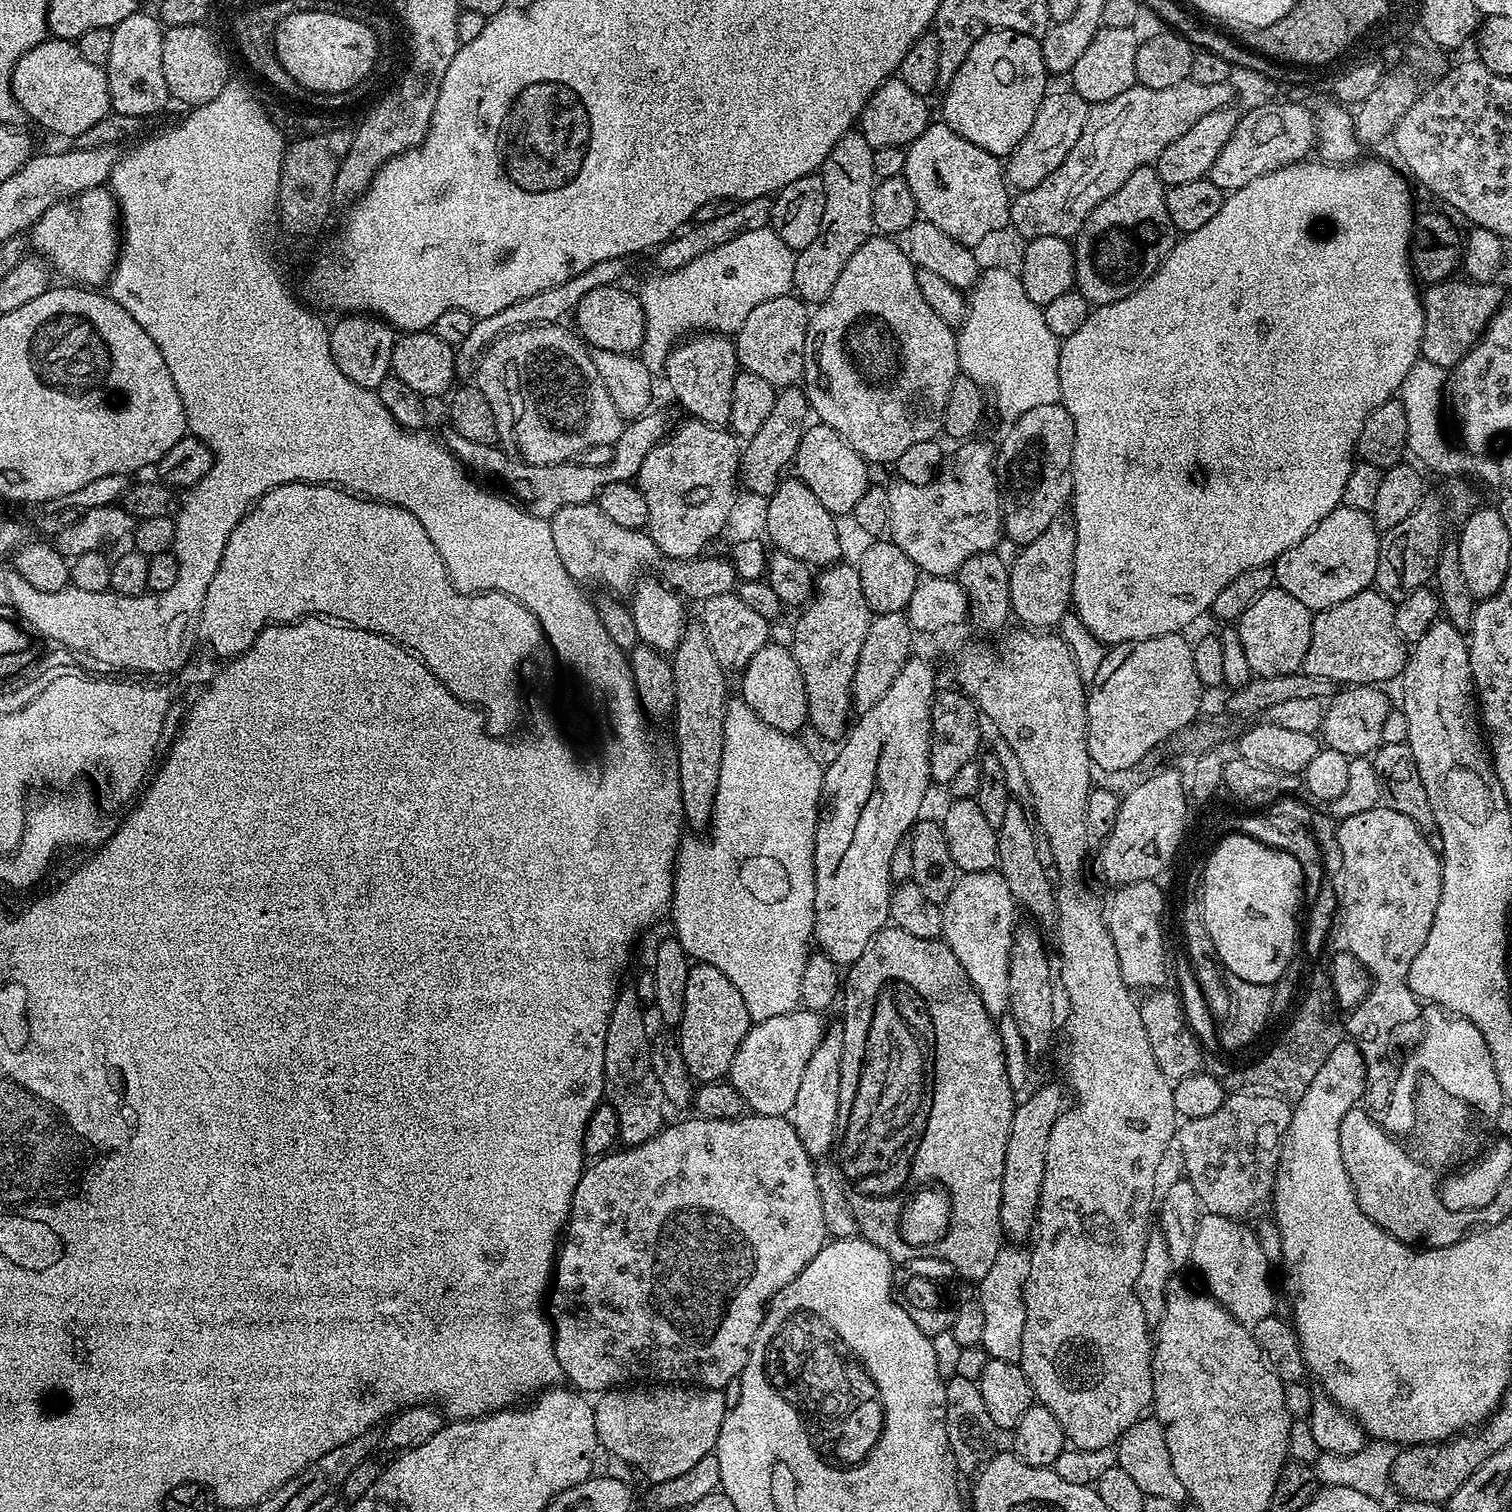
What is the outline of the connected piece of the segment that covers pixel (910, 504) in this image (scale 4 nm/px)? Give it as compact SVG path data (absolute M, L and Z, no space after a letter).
M973 438L967 442L961 443L959 446L947 453L944 457L943 464L940 465L940 472L926 486L913 486L911 482L896 478L893 484L887 485L890 494L890 518L888 519L888 532L893 544L896 544L902 550L902 554L906 554L906 558L910 558L910 562L914 562L917 569L921 573L929 576L947 576L955 577L956 571L962 566L962 562L966 562L966 558L970 558L974 554L982 554L983 552L991 552L997 547L996 543L1002 540L1002 521L1000 518L1000 481L996 478L996 466L994 463L993 445L988 445L981 438Z

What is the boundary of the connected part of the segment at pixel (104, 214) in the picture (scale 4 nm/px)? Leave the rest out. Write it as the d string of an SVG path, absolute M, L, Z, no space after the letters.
M107 187L79 192L71 200L63 200L30 229L32 244L53 269L65 276L65 281L80 286L100 286L111 277L118 255L118 205Z

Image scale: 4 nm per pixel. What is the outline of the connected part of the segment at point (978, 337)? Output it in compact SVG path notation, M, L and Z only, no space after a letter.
M988 268L981 271L970 292L968 316L956 332L956 345L961 373L978 382L1005 422L1022 418L1026 408L1059 401L1061 341L1050 334L1043 307L1030 302L1017 273Z

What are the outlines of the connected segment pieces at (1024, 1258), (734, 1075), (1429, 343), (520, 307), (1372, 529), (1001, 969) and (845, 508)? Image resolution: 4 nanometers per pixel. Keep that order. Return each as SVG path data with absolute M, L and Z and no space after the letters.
M1008 1244L1001 1247L989 1273L978 1282L976 1297L985 1315L985 1329L981 1347L987 1351L989 1359L1019 1363L1022 1352L1022 1331L1025 1325L1026 1308L1024 1284L1030 1274L1031 1253L1023 1247Z
M797 1010L778 1014L778 1018L757 1020L749 1028L746 1038L734 1054L727 1079L738 1090L745 1105L758 1116L787 1117L794 1106L798 1086L806 1062L822 1042L826 1027L825 1017L819 1012Z
M1449 278L1423 289L1424 321L1420 355L1434 362L1434 366L1451 370L1474 347L1485 326L1506 299L1506 293L1496 282L1469 282L1467 279Z
M623 259L594 262L594 266L590 266L590 270L572 276L558 286L550 286L550 290L530 294L530 298L522 298L518 302L514 302L514 306L506 306L506 310L498 310L498 314L473 319L472 329L466 342L462 342L456 348L457 377L471 377L478 367L478 361L483 356L485 348L505 332L526 328L533 324L555 324L563 321L565 319L563 316L571 317L575 313L578 302L582 302L582 298L586 298L586 294L590 294L590 290L598 290L598 286L619 285L623 281L620 279L624 276L624 264Z
M1338 507L1322 518L1302 542L1290 546L1290 550L1279 556L1274 565L1275 583L1286 590L1286 594L1294 594L1302 606L1313 610L1346 602L1346 598L1354 598L1354 594L1373 587L1381 539L1369 513Z
M998 870L963 873L942 909L944 943L950 946L962 970L966 970L974 990L978 990L978 998L982 998L982 1006L993 1018L1005 1015L1010 998L1010 946L1012 933L1018 927L1018 905L1010 894L1010 886L1006 886L1006 878Z
M819 422L807 425L802 434L802 442L798 442L794 461L795 475L826 506L826 510L837 518L847 517L858 506L862 494L866 494L870 477L868 477L869 461L863 460L852 447L841 438L830 426Z

